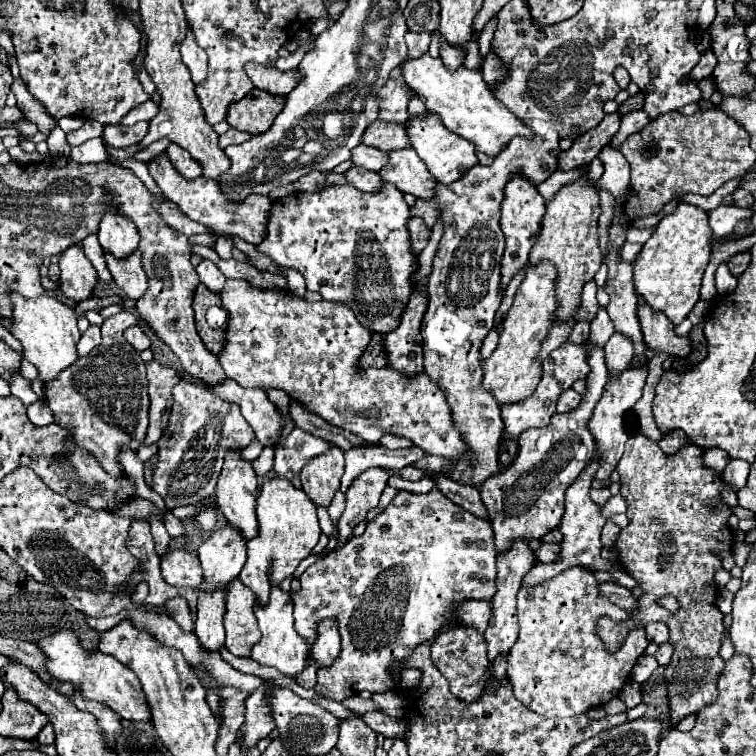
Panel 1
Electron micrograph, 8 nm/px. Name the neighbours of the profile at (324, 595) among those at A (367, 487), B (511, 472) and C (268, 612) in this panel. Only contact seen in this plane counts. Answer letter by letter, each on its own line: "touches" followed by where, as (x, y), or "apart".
A: touches (344, 543)
B: touches (493, 536)
C: touches (294, 621)

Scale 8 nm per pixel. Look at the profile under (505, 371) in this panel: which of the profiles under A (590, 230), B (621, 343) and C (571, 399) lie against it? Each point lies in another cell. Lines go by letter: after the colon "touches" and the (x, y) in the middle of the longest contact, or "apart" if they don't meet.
A: touches (555, 283)
B: apart
C: apart

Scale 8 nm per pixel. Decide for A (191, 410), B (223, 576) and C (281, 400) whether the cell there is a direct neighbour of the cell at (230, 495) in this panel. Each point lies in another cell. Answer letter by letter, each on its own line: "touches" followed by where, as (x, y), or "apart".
A: touches (230, 450)
B: touches (236, 532)
C: apart

